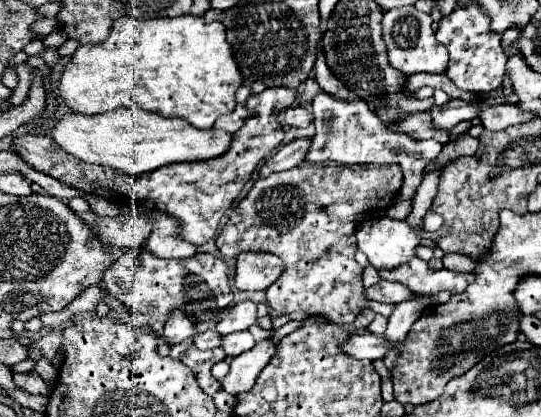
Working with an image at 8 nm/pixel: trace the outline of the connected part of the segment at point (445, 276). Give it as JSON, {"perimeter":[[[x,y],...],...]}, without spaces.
{"perimeter":[[[414,256],[408,264],[402,264],[400,268],[392,272],[380,272],[384,280],[400,282],[408,286],[416,294],[434,296],[438,292],[450,292],[450,294],[462,294],[470,282],[474,282],[474,272],[452,272],[452,270],[432,270],[428,262]]]}

